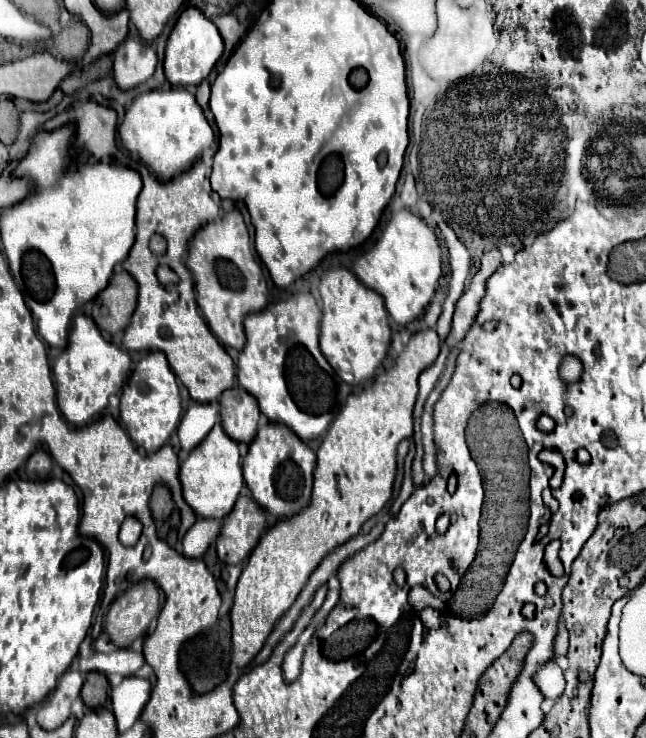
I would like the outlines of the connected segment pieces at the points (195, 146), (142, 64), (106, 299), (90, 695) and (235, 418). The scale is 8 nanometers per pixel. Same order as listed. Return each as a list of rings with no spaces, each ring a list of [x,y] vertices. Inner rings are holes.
[[[185,88],[151,90],[137,96],[125,112],[119,126],[119,142],[127,152],[139,152],[159,180],[169,180],[201,158],[203,150],[213,142],[213,130],[195,96]]]
[[[135,30],[127,36],[127,42],[121,42],[113,52],[113,76],[119,88],[129,90],[145,82],[157,66],[157,54],[153,46],[143,46],[135,38]]]
[[[121,270],[113,274],[109,286],[93,300],[91,318],[109,334],[123,330],[137,306],[137,292],[139,284],[129,276],[129,272]]]
[[[89,672],[85,676],[85,684],[81,690],[81,698],[89,708],[97,708],[101,704],[105,704],[109,694],[109,682],[103,674],[99,672]]]
[[[233,386],[221,394],[221,424],[225,432],[237,442],[251,442],[257,434],[259,424],[259,406],[257,400],[243,390]]]

